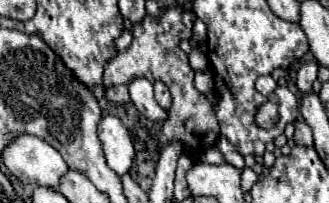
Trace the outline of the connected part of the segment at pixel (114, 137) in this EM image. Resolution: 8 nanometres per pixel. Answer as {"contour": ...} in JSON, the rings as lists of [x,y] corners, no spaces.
{"contour":[[[114,115],[102,117],[98,123],[98,139],[108,167],[118,175],[128,173],[134,163],[134,145],[124,123]]]}

